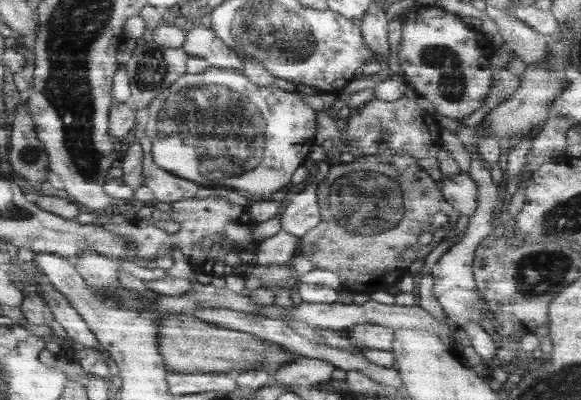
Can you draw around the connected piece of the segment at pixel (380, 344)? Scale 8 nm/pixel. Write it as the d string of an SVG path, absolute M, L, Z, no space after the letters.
M358 325L345 332L347 338L357 350L391 351L393 330L369 325Z

